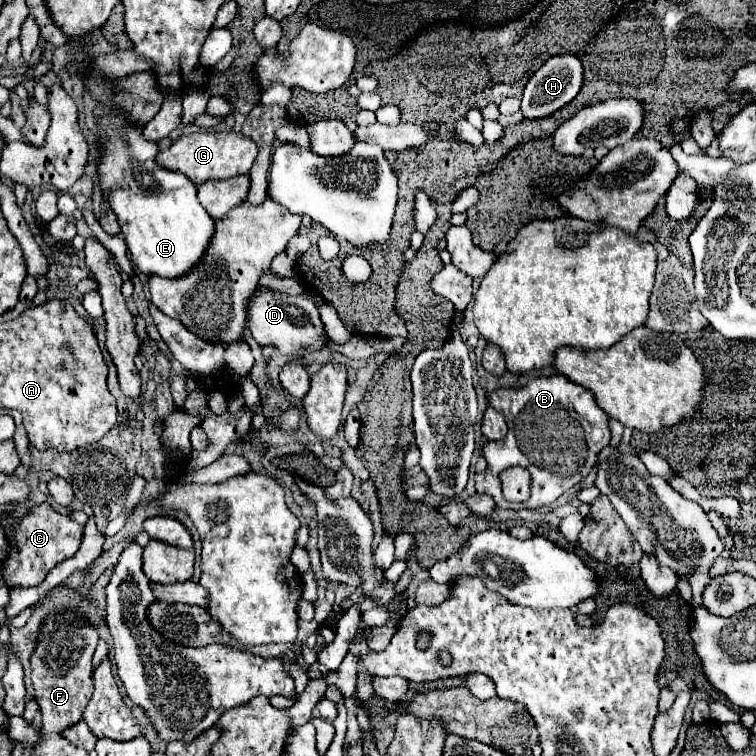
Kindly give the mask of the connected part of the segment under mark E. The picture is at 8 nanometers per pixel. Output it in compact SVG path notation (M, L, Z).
M83 79L83 83L85 83L85 89L91 91L93 97L99 101L99 107L95 109L95 115L99 117L99 141L101 141L99 185L103 193L109 195L109 203L117 213L121 233L131 251L131 261L141 273L147 273L147 275L159 275L167 279L179 279L187 275L209 249L209 243L215 235L215 219L207 215L207 211L201 207L197 199L197 187L193 187L193 183L189 183L185 175L165 171L163 167L155 165L155 157L159 153L157 143L147 141L139 127L127 125L123 113L111 107L113 87L105 85L105 81L93 81L93 79Z

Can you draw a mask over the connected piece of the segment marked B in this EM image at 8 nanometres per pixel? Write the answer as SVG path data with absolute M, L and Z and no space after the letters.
M561 373L537 377L521 389L495 389L491 395L487 395L487 403L495 411L503 413L509 433L505 439L491 441L483 447L487 471L475 475L475 489L477 493L491 495L495 503L505 509L521 509L525 503L507 503L503 499L499 483L499 473L503 469L513 465L529 469L532 483L531 497L527 503L528 509L534 509L553 503L565 491L581 483L597 465L597 457L603 447L607 447L611 441L609 415L597 405L595 395Z

